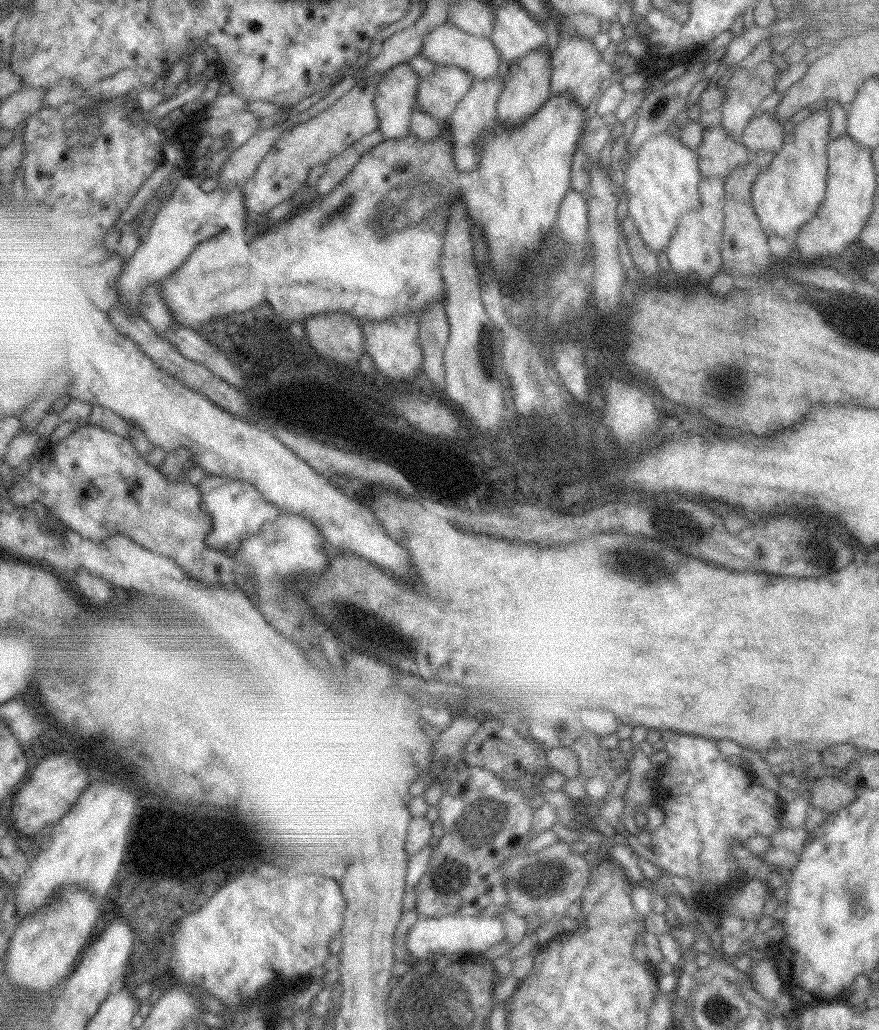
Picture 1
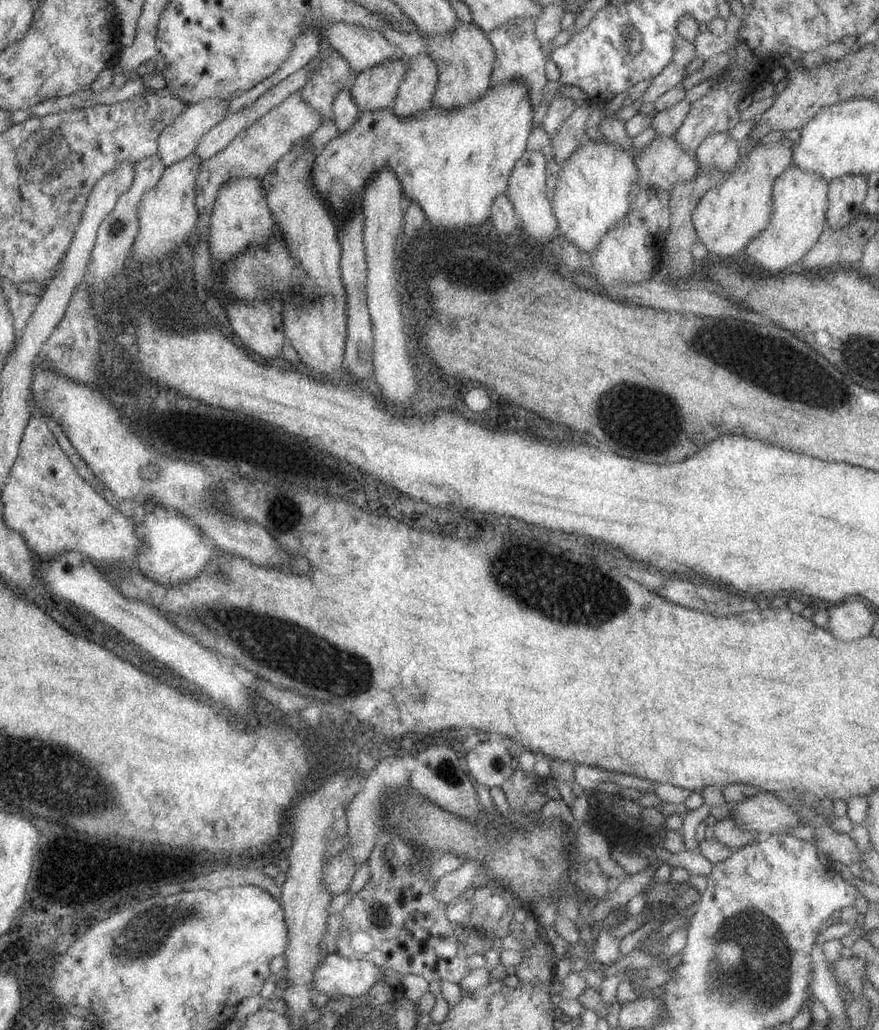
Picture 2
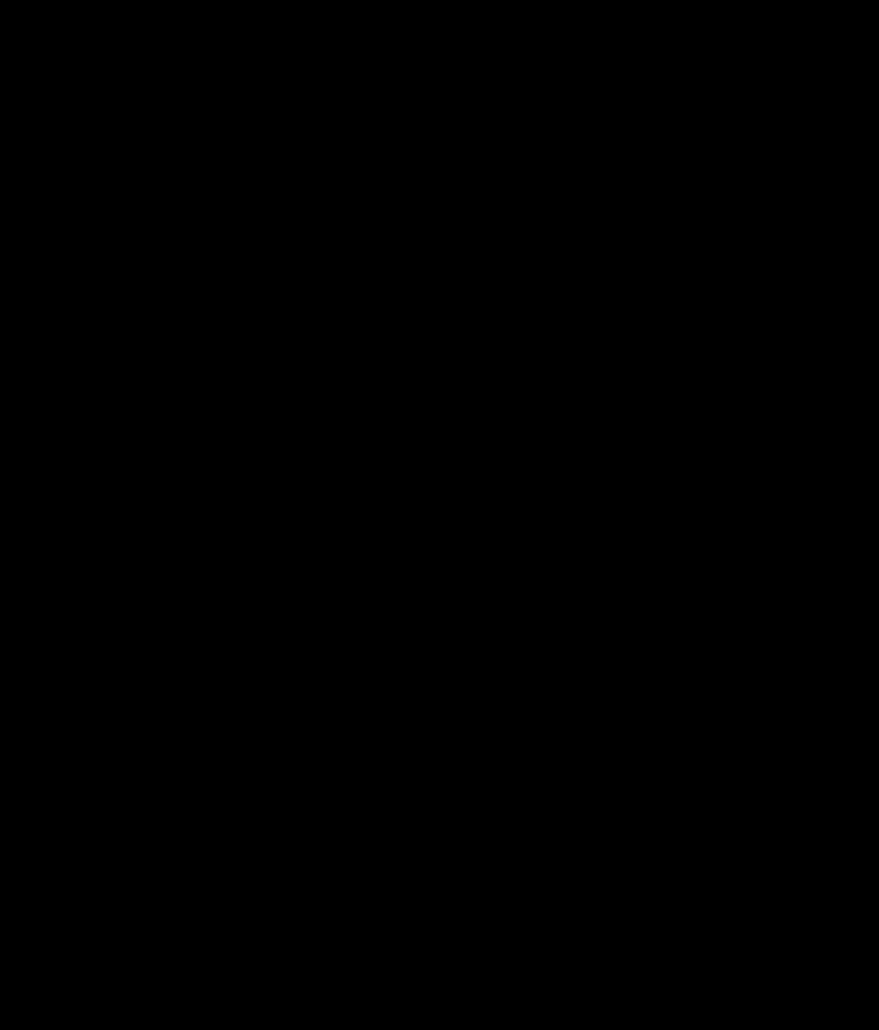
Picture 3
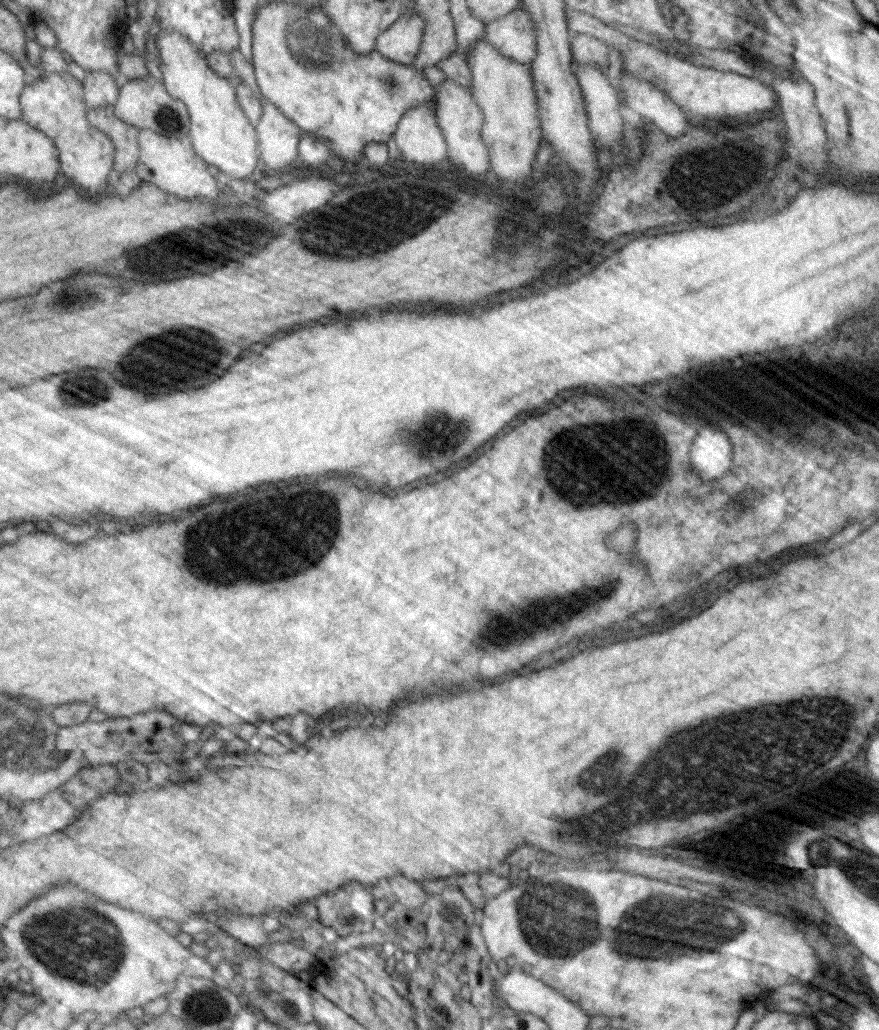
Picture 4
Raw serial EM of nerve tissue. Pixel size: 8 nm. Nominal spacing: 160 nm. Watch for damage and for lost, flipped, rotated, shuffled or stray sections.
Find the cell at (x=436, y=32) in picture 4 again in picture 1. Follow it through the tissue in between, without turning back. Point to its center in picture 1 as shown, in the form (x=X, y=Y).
(x=438, y=94)

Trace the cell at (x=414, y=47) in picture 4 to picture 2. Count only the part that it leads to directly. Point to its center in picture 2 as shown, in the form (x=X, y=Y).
(x=418, y=91)

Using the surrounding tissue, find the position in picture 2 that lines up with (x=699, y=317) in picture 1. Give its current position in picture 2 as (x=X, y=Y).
(x=621, y=350)

